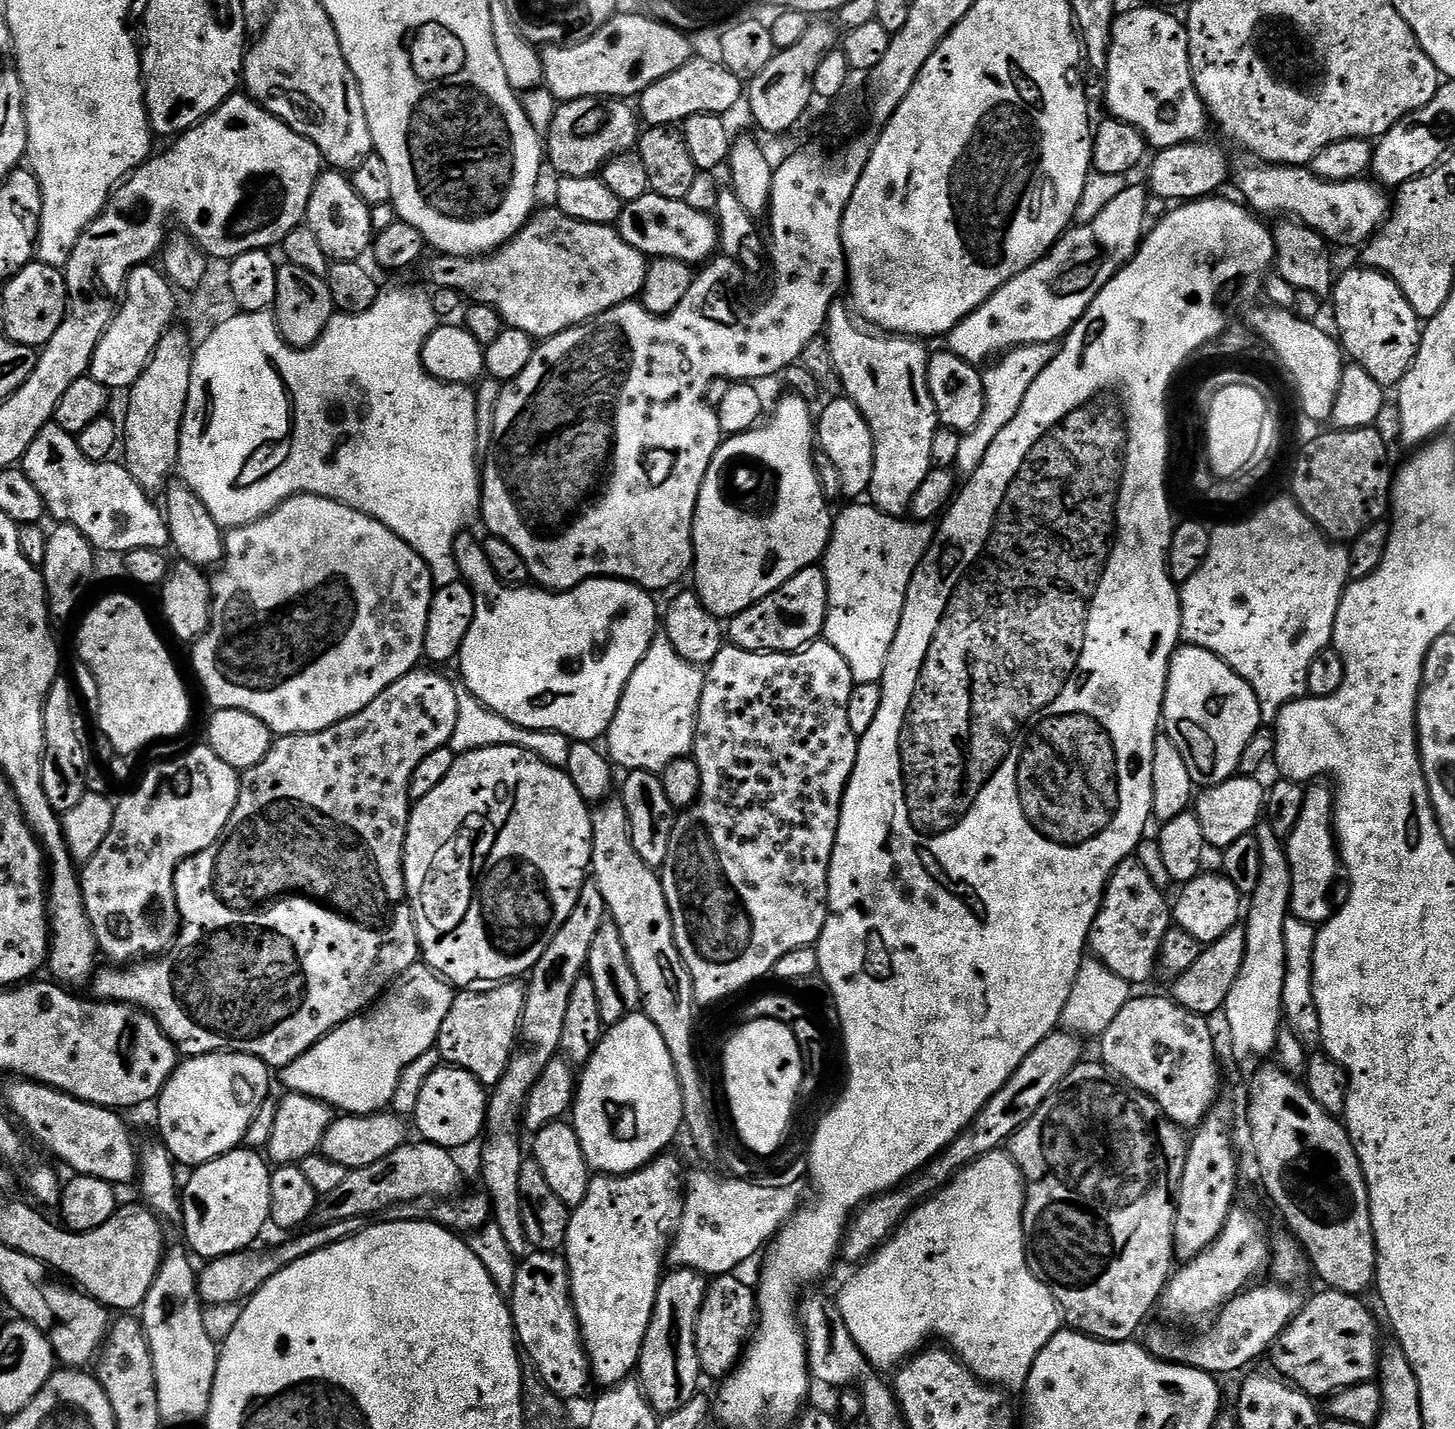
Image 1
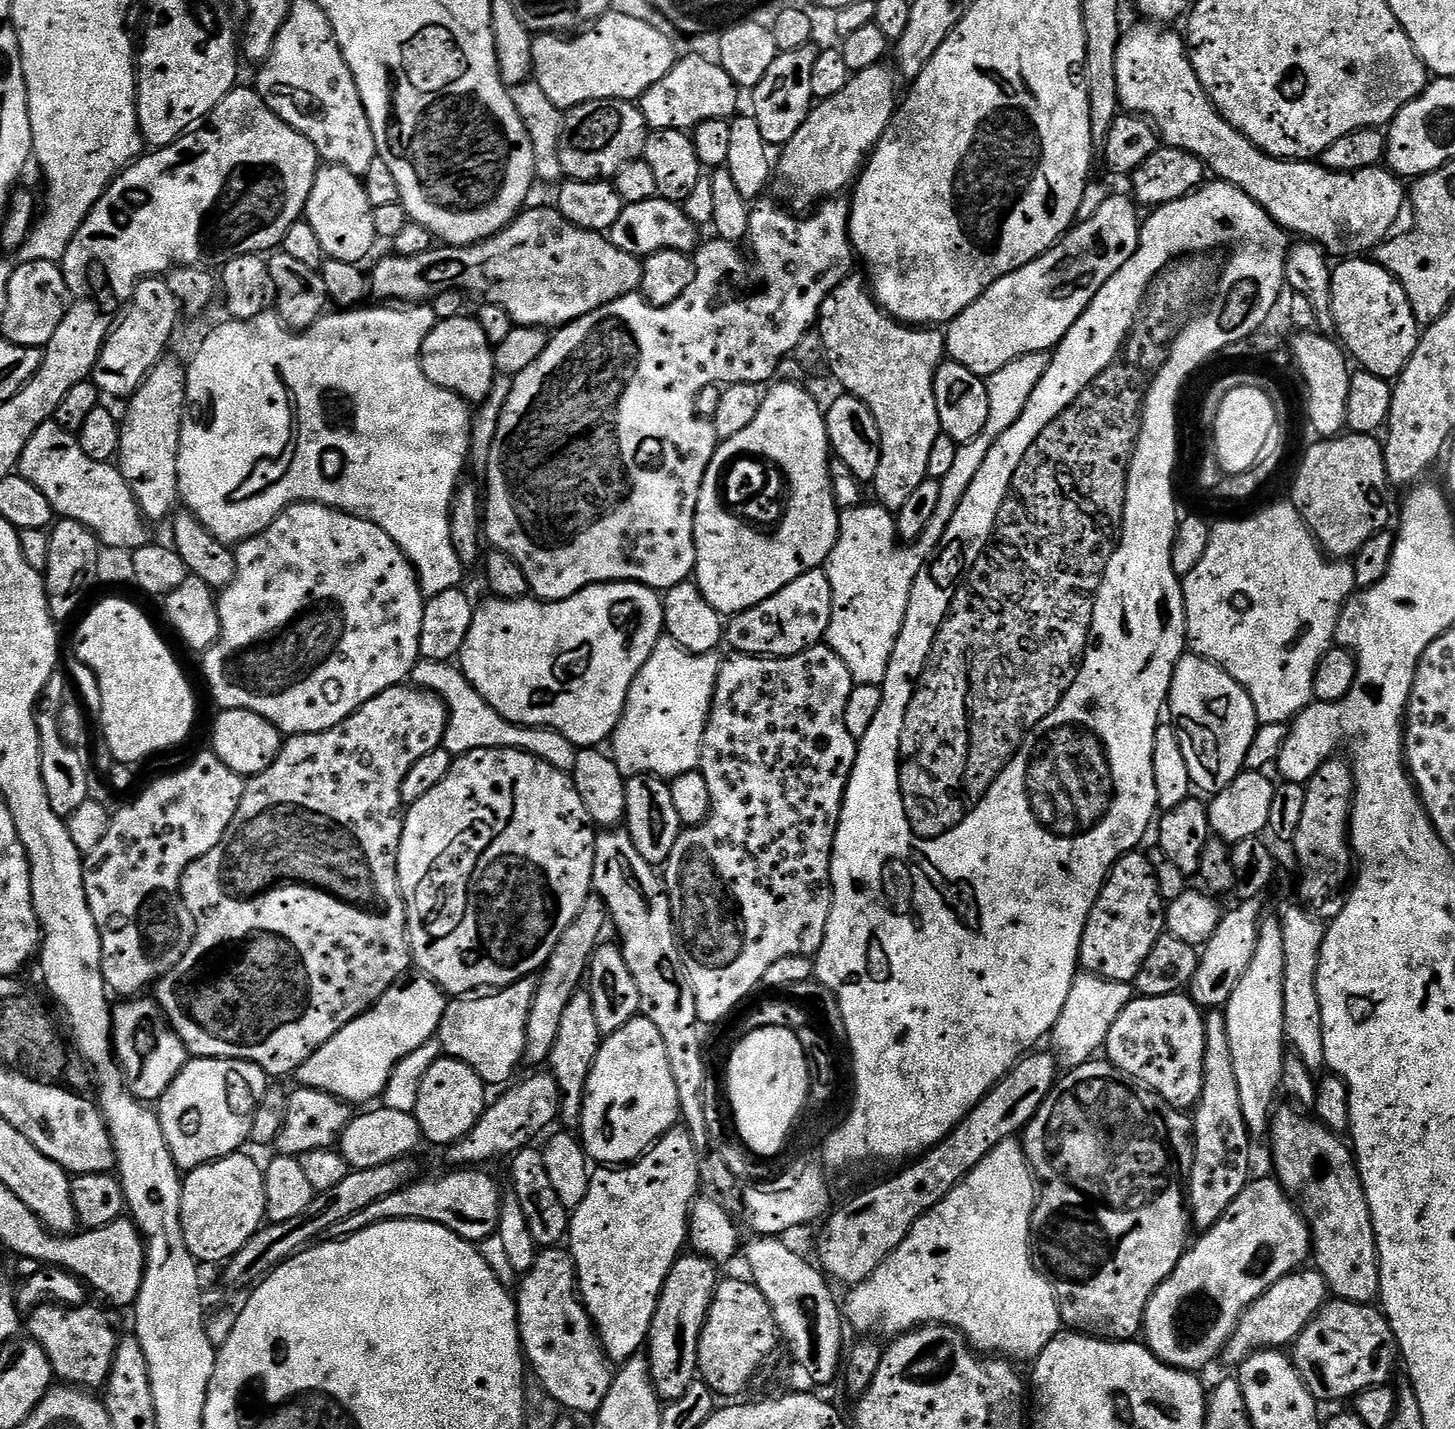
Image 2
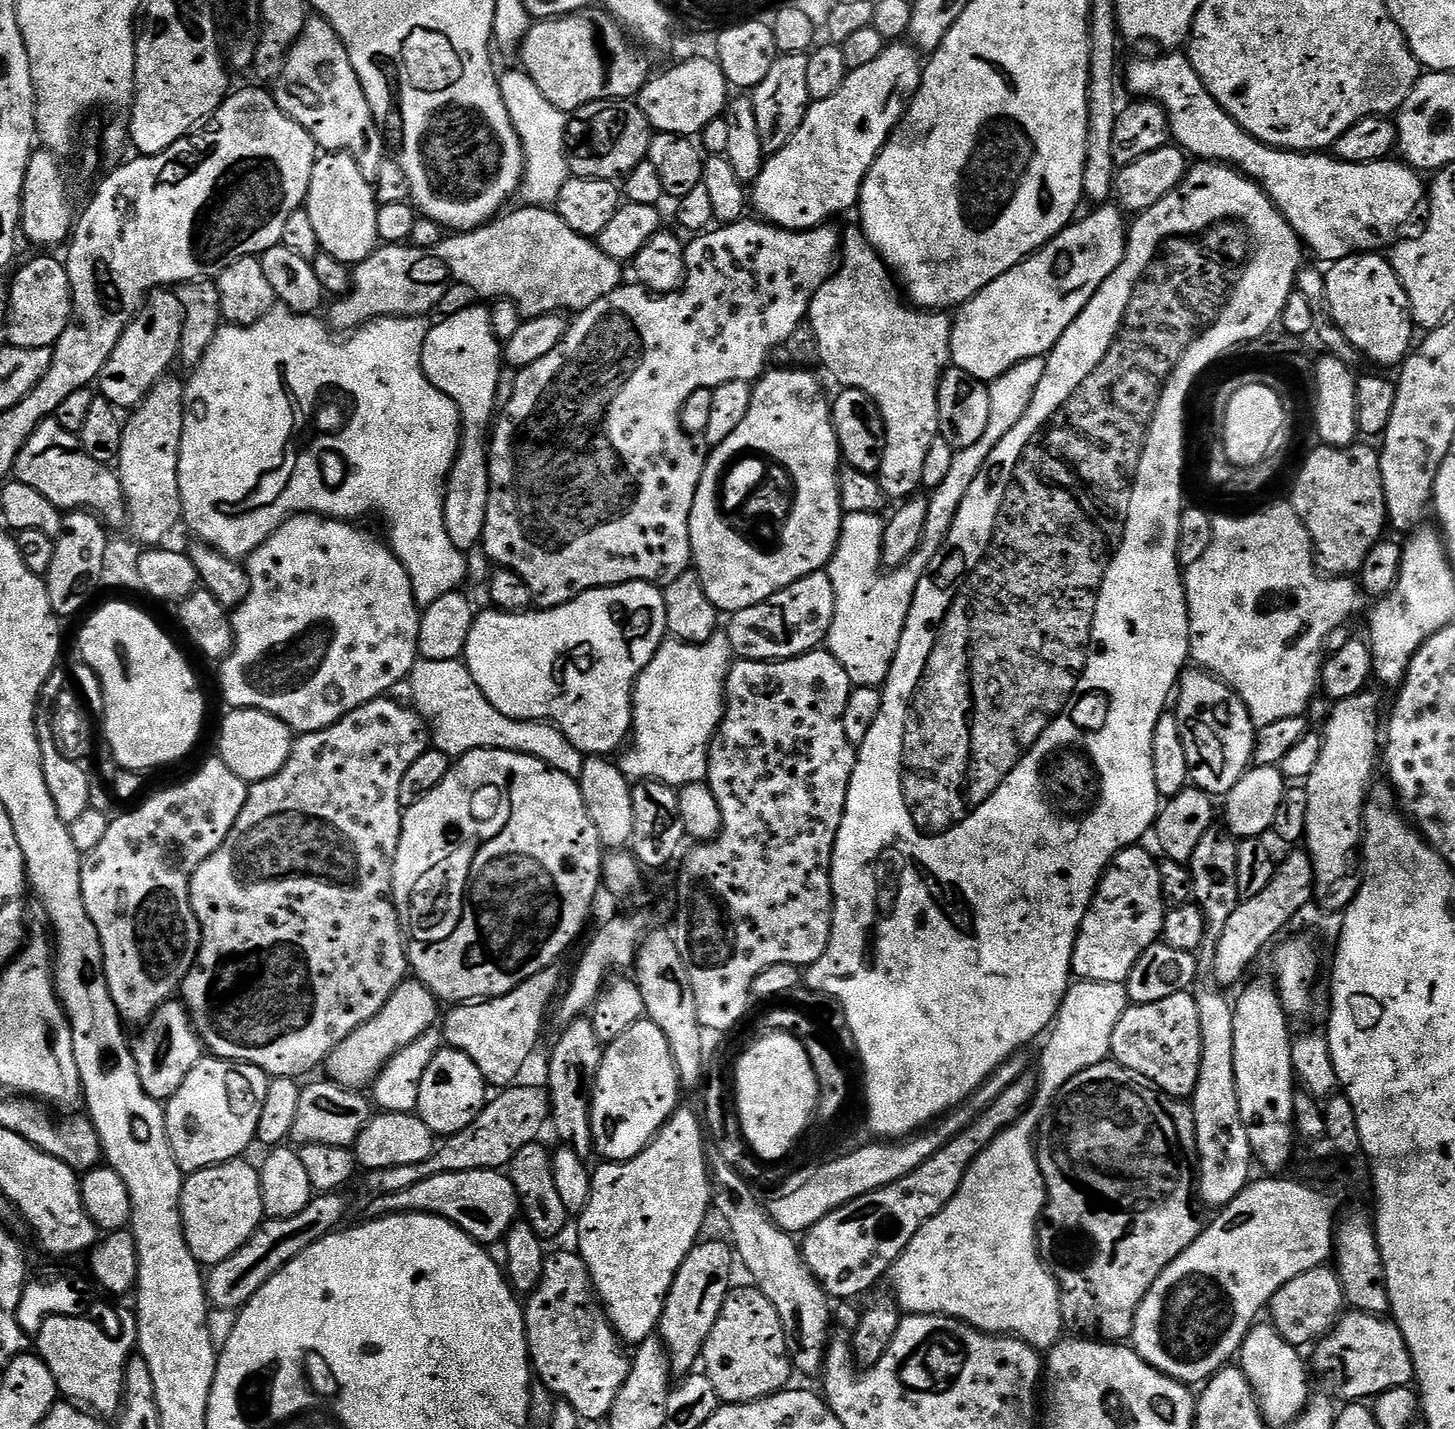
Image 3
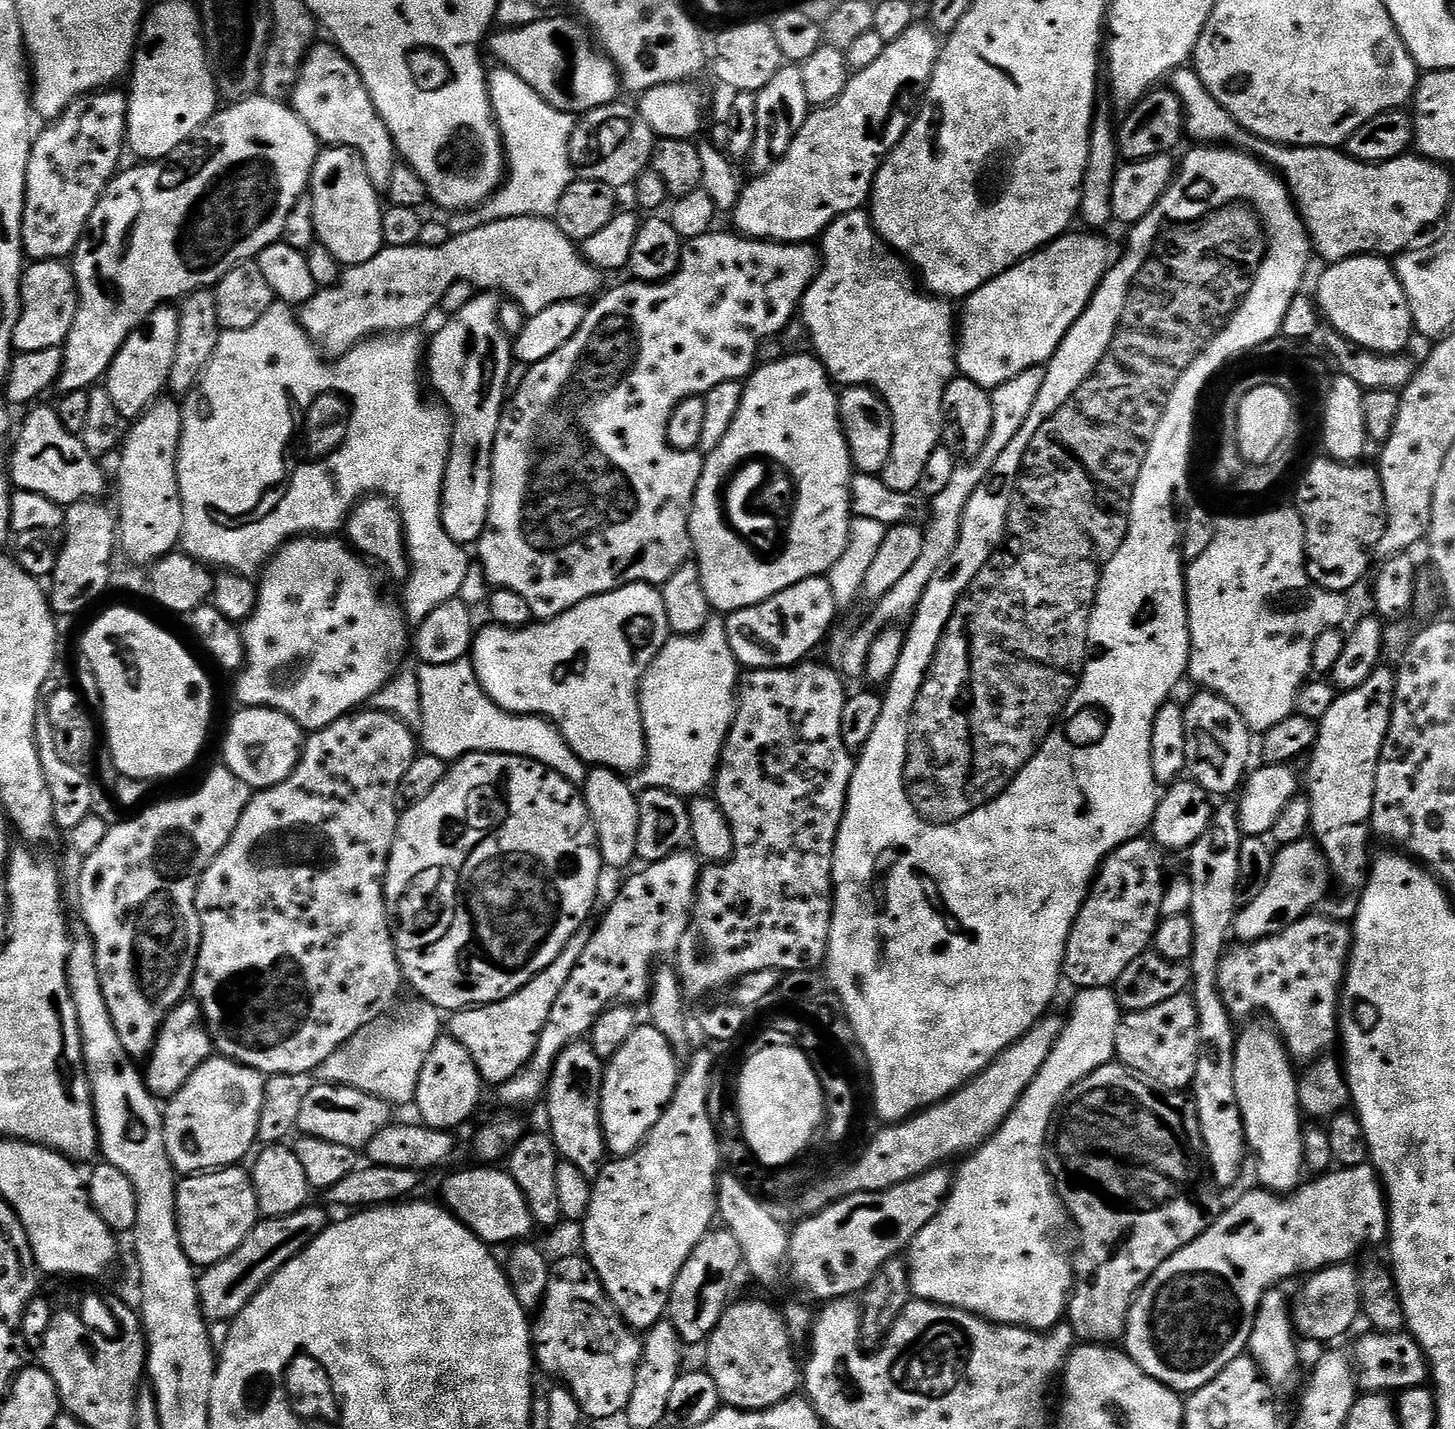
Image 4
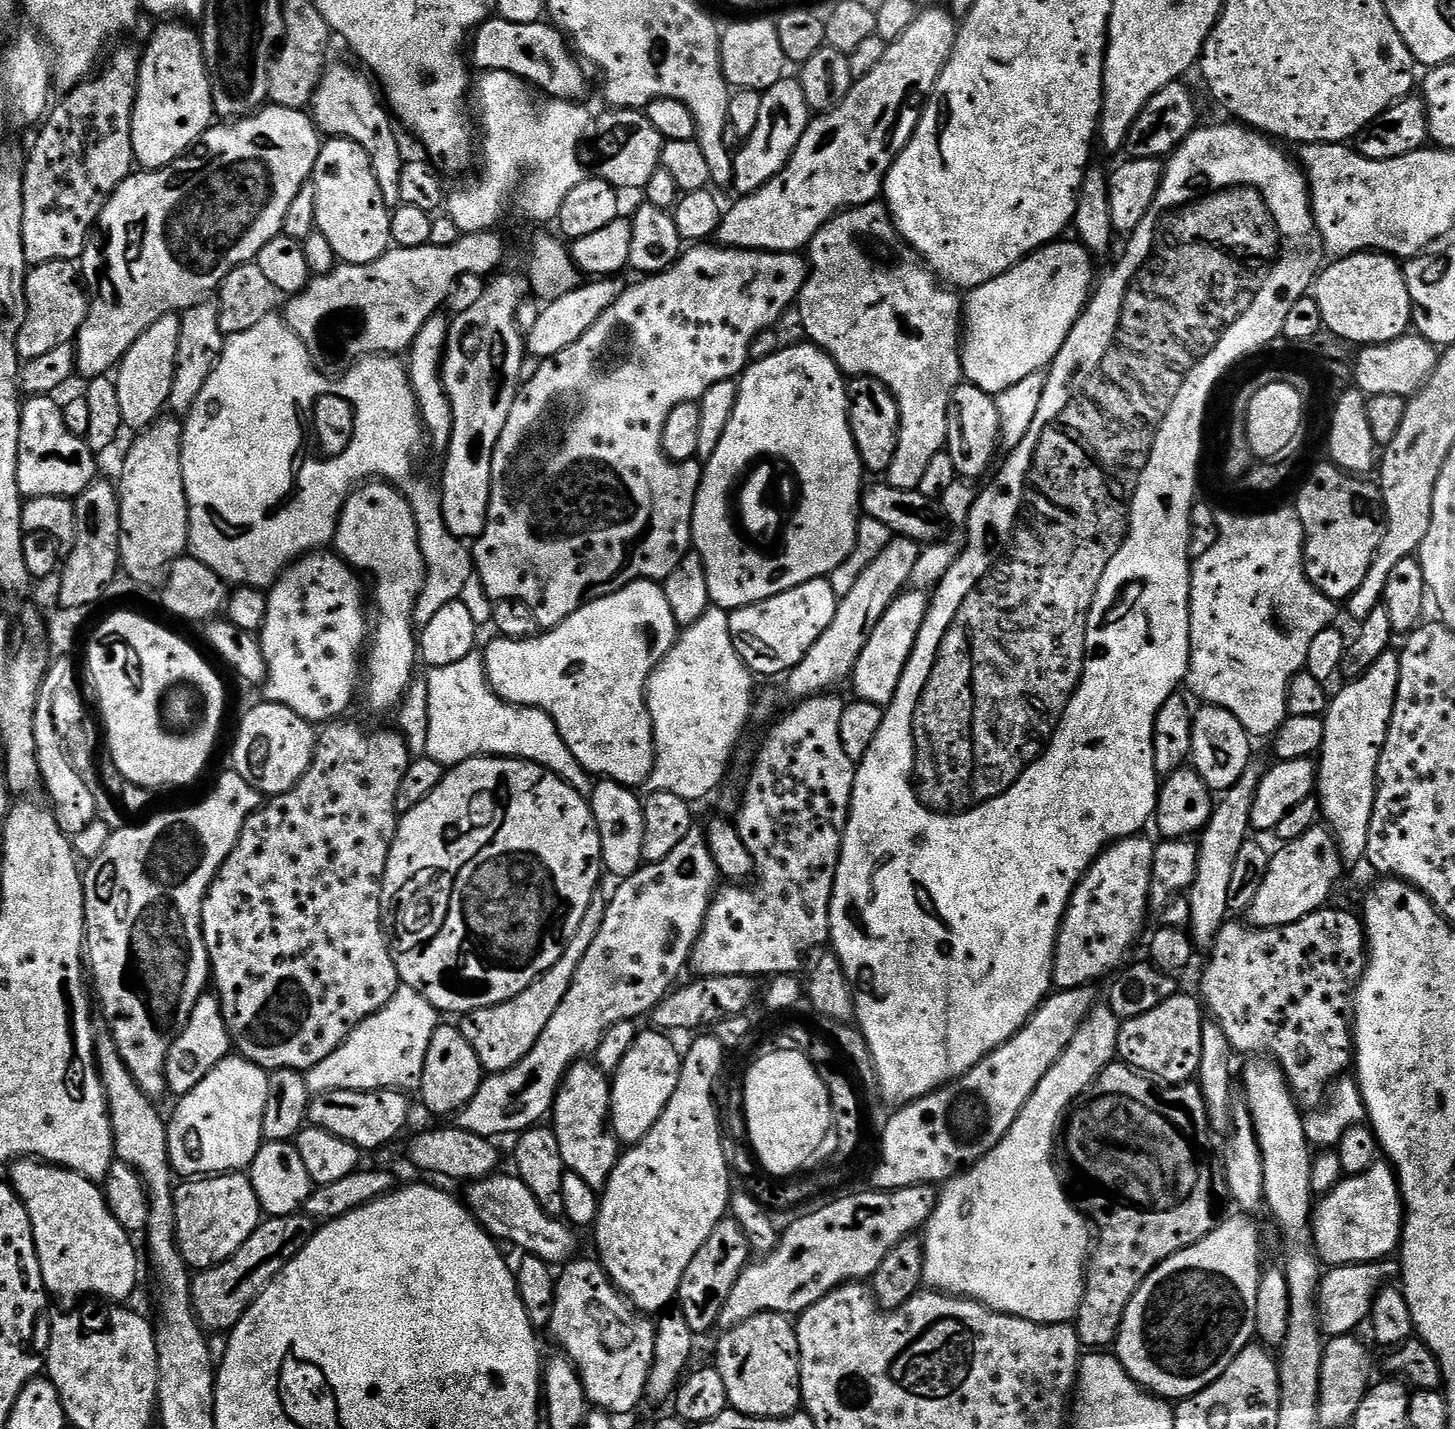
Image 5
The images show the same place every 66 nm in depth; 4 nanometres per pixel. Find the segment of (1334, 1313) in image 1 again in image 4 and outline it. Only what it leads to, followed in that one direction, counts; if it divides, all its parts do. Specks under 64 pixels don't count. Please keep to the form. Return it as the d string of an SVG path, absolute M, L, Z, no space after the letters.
M1368 1330L1368 1333L1357 1342L1356 1349L1351 1349L1350 1356L1354 1361L1357 1385L1365 1393L1399 1394L1405 1392L1407 1388L1425 1387L1430 1380L1430 1369L1424 1349L1420 1347L1420 1343L1407 1331L1386 1334L1385 1332Z

